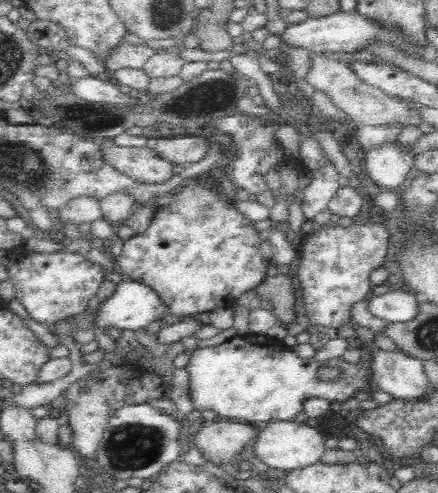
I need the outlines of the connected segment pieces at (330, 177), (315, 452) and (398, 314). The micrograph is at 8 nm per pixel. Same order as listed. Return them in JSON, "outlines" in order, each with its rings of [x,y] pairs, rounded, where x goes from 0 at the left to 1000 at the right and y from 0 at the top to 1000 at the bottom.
{"outlines":[[[[744,335],[719,353],[721,363],[712,365],[689,394],[689,426],[703,446],[712,446],[726,426],[742,426],[772,385],[767,369],[774,355],[763,335]]],[[[692,848],[614,854],[603,872],[594,876],[589,892],[580,897],[580,933],[587,941],[639,959],[703,949],[735,933],[744,917],[744,890],[747,886],[728,868],[705,862]]],[[[909,586],[874,598],[854,598],[840,613],[840,629],[890,655],[925,655],[959,637],[959,611],[941,590]]]]}

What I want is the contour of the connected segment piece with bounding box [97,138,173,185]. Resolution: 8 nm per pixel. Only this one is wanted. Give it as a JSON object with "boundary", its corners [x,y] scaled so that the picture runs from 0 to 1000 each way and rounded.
{"boundary":[[[244,280],[221,292],[221,302],[247,337],[322,373],[368,373],[395,357],[393,331],[338,296],[279,296]]]}

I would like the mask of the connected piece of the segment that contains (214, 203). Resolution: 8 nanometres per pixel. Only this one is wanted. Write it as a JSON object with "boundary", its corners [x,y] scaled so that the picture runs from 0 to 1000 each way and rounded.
{"boundary":[[[484,343],[461,347],[450,355],[452,357],[445,359],[420,361],[418,369],[411,371],[411,377],[386,394],[388,410],[374,414],[374,418],[358,420],[356,430],[340,446],[338,458],[324,471],[306,473],[304,479],[297,479],[297,483],[281,495],[281,505],[276,507],[274,517],[260,523],[260,531],[267,535],[267,546],[285,560],[285,564],[347,578],[374,606],[388,613],[388,637],[404,637],[406,641],[420,637],[452,641],[459,635],[475,635],[477,629],[493,623],[525,623],[534,611],[553,600],[553,596],[573,588],[578,580],[584,580],[584,574],[603,564],[603,558],[607,558],[605,552],[614,544],[614,527],[603,525],[598,513],[594,513],[594,495],[600,487],[594,483],[594,467],[589,465],[589,458],[584,458],[584,450],[580,450],[575,442],[557,438],[543,420],[539,422],[539,414],[534,414],[511,389],[502,389],[507,369],[498,365],[493,343],[489,349],[484,349]]]}

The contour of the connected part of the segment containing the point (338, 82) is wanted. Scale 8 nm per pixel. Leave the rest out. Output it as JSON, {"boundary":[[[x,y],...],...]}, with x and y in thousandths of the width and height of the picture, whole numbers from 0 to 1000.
{"boundary":[[[726,108],[715,110],[717,140],[699,154],[699,164],[735,185],[753,201],[753,211],[785,225],[811,256],[826,252],[886,252],[890,247],[929,247],[932,252],[961,249],[954,229],[932,225],[909,199],[886,193],[877,183],[833,166],[817,154],[804,134],[779,128]]]}

